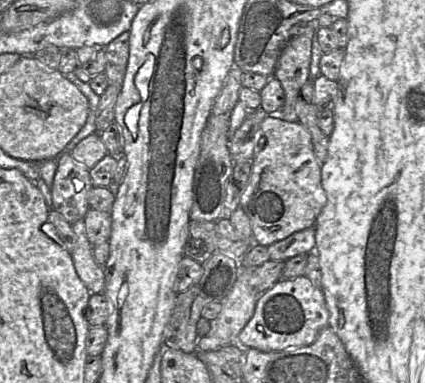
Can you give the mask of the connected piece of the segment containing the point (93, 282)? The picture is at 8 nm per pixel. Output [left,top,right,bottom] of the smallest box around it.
[70,219,105,294]

